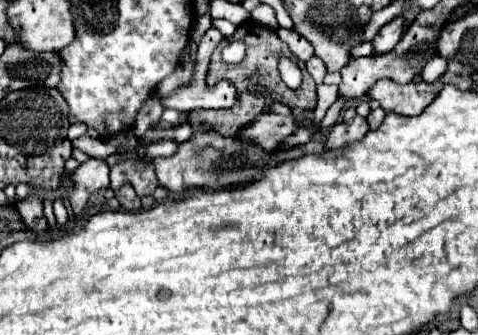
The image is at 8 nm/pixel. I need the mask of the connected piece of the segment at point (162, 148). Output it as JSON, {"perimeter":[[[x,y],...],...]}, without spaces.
{"perimeter":[[[159,139],[159,141],[151,141],[145,145],[145,155],[147,159],[155,159],[155,157],[169,157],[173,151],[175,151],[177,143],[175,141],[165,141],[165,139]]]}

